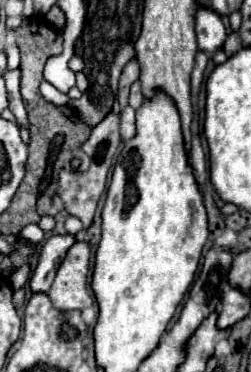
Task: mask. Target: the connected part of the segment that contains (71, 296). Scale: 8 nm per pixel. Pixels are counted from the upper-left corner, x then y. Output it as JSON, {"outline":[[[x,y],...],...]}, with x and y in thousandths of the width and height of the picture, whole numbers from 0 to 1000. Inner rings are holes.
{"outline":[[[295,651],[255,704],[239,710],[191,801],[223,833],[327,833],[367,823],[351,790],[351,720],[359,720],[359,661],[351,651]]]}

